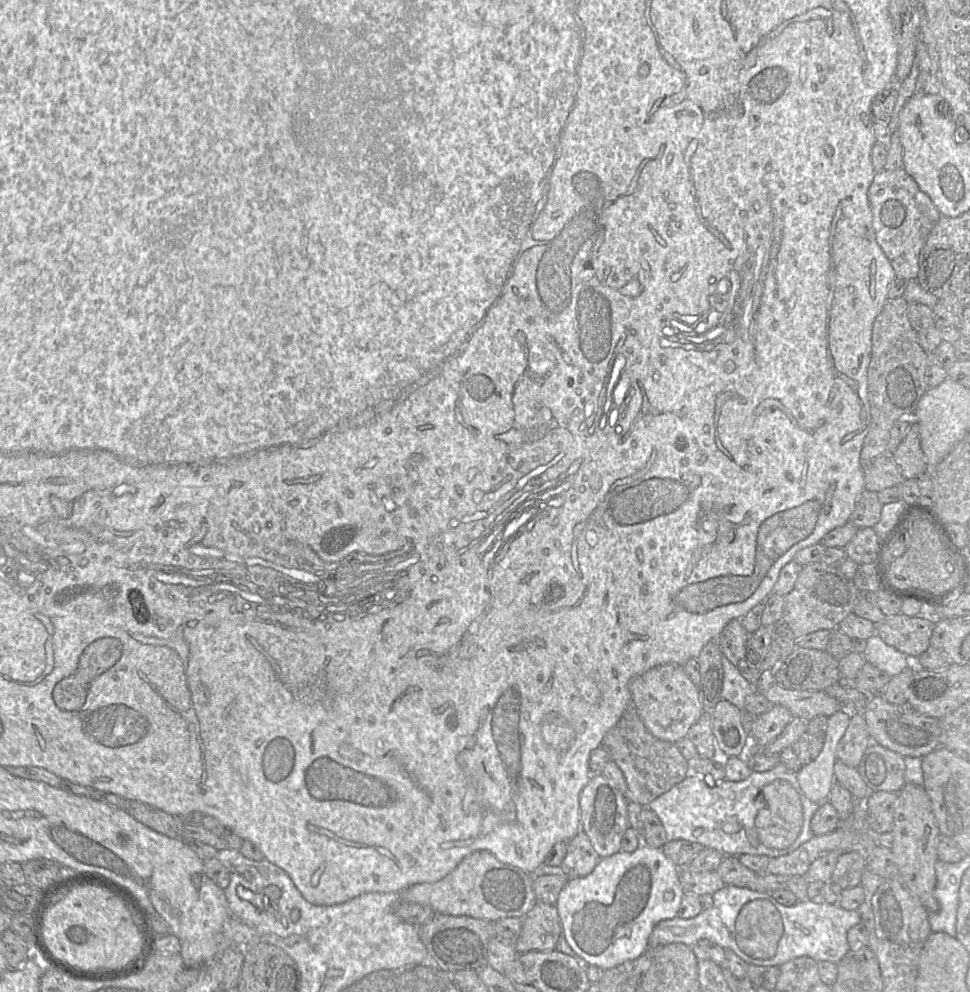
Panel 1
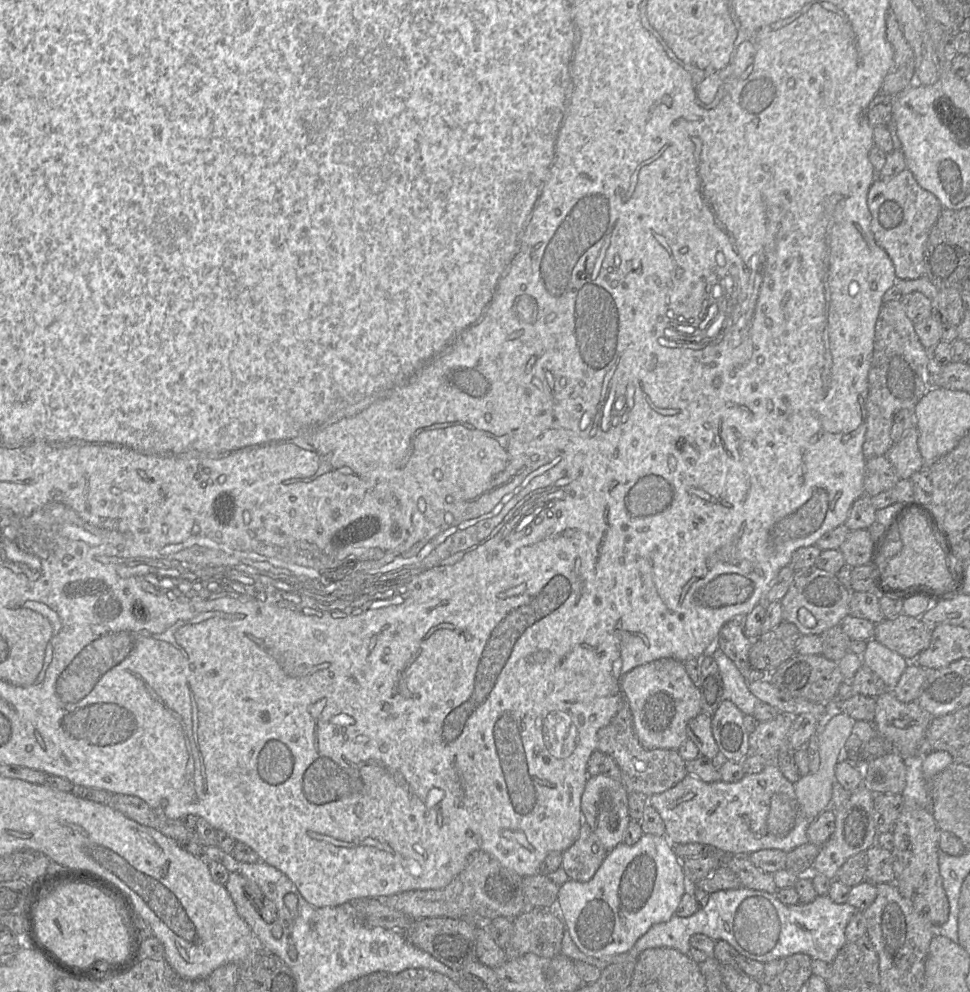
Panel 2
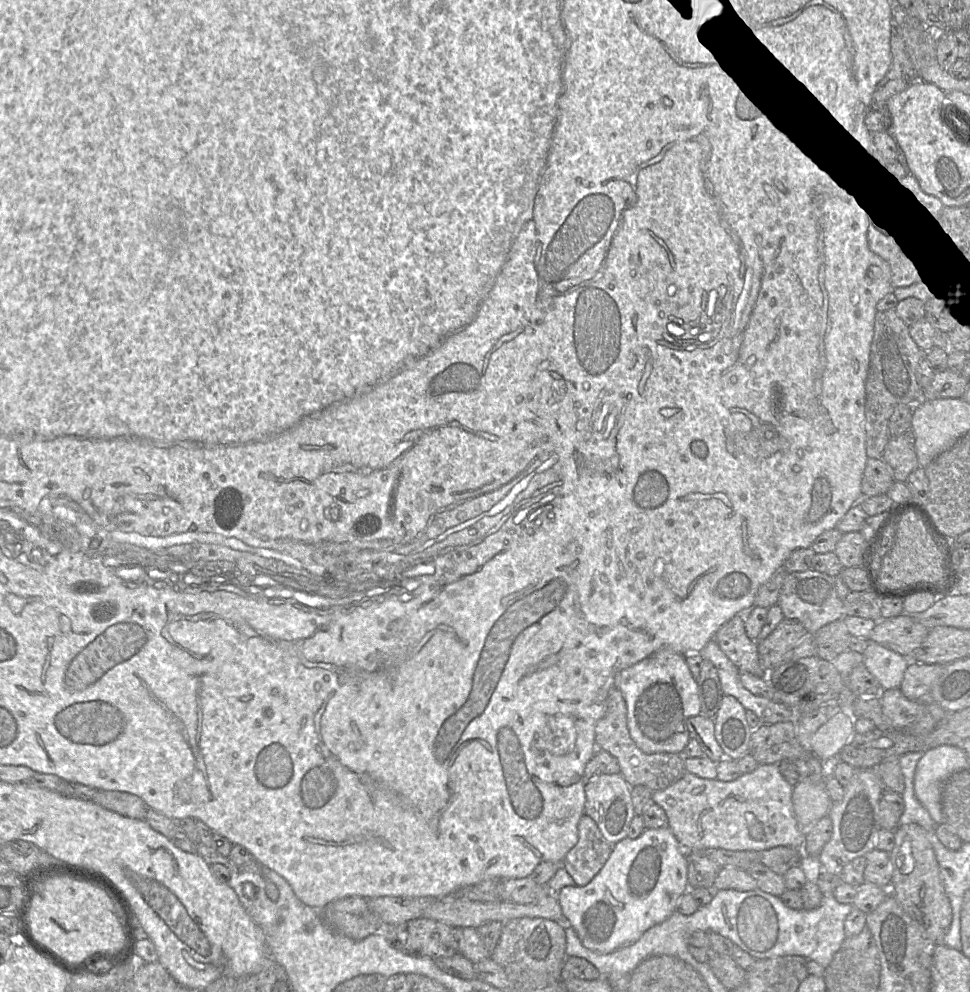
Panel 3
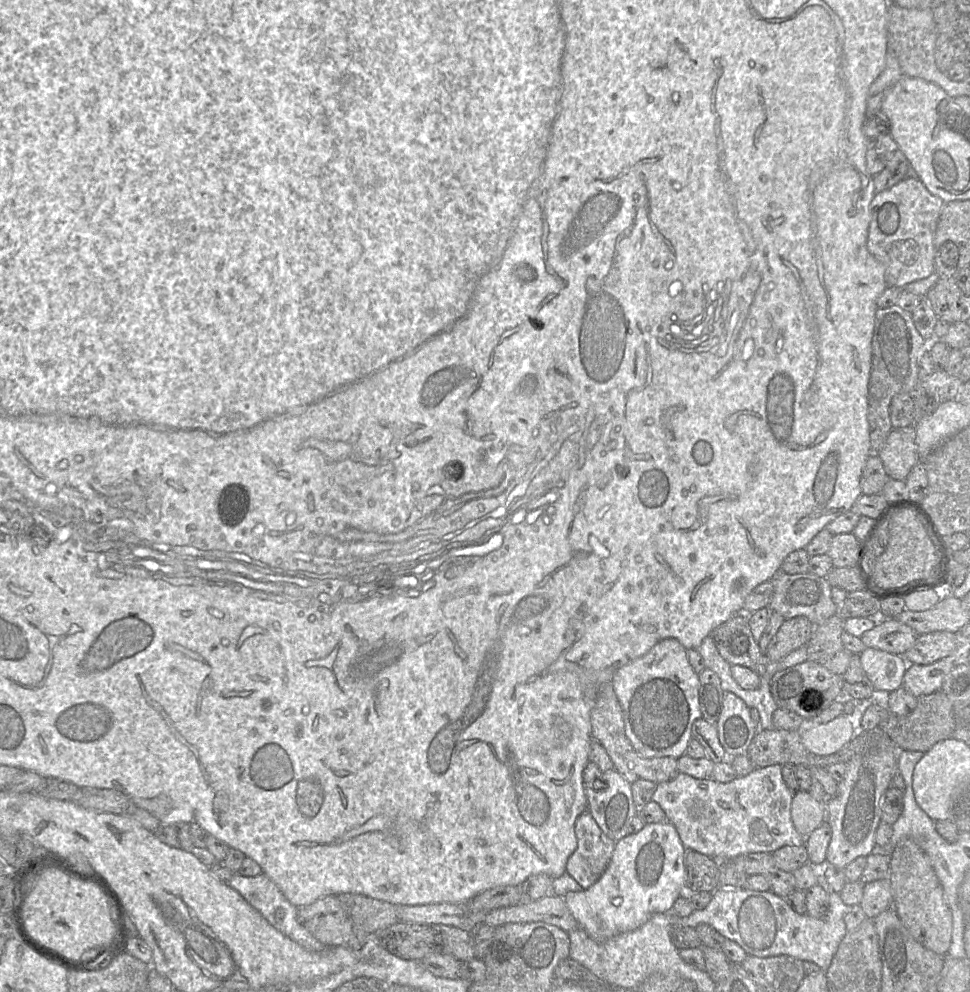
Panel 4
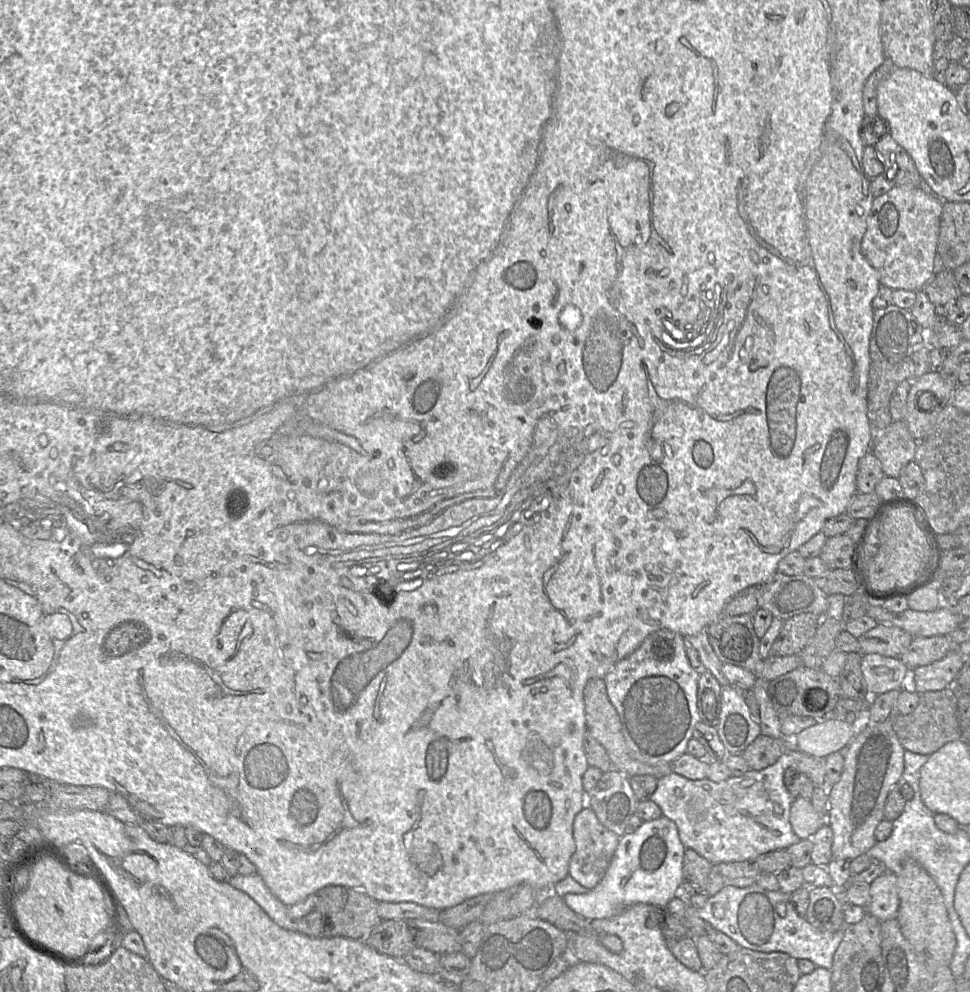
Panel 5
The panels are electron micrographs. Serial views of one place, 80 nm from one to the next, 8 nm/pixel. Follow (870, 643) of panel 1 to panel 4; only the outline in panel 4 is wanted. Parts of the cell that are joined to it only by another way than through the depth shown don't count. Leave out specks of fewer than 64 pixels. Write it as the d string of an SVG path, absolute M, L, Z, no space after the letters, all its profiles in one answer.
M866 647L859 656L862 668L878 697L902 687L908 666L903 655Z

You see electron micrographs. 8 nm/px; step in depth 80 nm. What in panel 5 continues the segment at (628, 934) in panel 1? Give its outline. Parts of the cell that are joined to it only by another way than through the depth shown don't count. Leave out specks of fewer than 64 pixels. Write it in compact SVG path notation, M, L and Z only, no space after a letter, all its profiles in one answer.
M661 816L658 819L644 821L632 833L625 833L620 840L611 863L603 879L592 890L585 894L566 894L563 899L575 913L588 920L606 919L616 915L624 908L636 903L667 907L669 901L677 896L682 883L684 850L676 824Z

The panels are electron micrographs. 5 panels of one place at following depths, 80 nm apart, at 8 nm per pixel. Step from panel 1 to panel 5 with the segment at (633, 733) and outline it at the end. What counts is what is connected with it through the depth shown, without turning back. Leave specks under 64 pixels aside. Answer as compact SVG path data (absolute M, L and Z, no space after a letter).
M592 678L584 688L585 719L587 732L590 733L606 750L612 767L628 776L652 775L657 779L672 772L671 763L646 764L631 757L622 733L621 722L615 707L611 703L603 678Z

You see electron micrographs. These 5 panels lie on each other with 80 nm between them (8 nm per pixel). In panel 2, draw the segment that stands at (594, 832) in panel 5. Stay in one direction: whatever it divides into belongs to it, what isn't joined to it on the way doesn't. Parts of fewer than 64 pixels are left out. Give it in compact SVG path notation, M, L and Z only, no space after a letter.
M582 820L577 840L563 852L561 866L571 880L588 882L601 866L607 853L598 837Z

